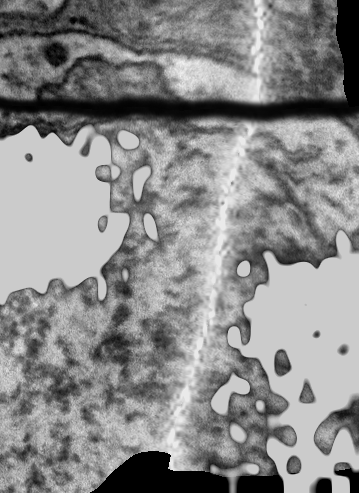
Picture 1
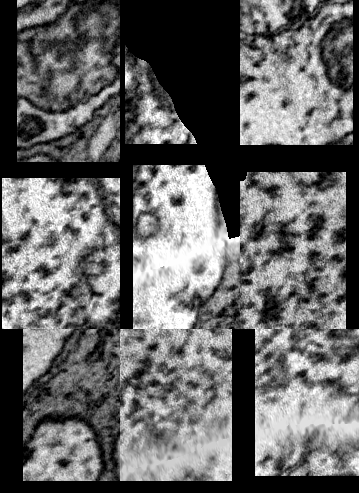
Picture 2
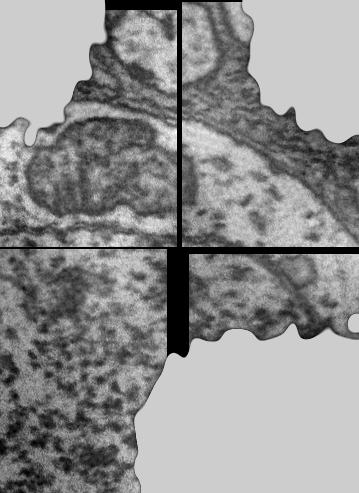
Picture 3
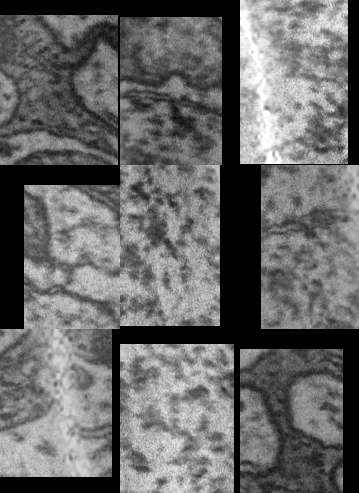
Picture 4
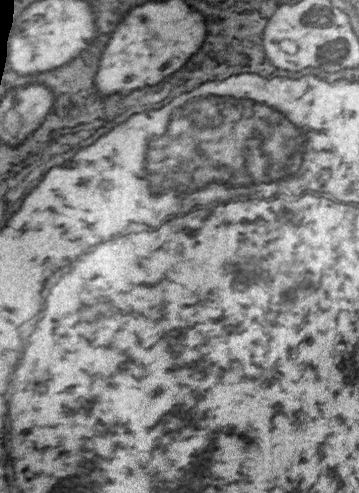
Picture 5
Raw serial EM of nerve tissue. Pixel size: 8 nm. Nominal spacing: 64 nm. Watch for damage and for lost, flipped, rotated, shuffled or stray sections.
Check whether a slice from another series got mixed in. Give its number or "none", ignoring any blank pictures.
none

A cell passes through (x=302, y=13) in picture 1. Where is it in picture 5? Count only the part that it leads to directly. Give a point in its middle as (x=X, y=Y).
(x=33, y=103)

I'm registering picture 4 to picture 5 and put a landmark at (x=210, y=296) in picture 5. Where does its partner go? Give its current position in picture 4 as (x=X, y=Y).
(x=306, y=10)

